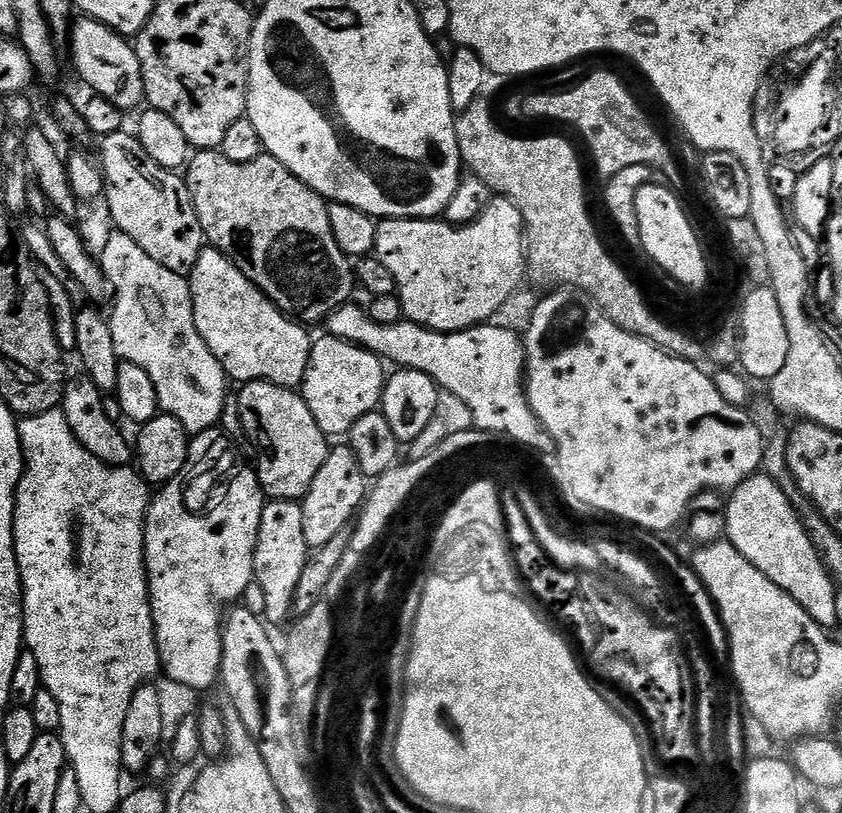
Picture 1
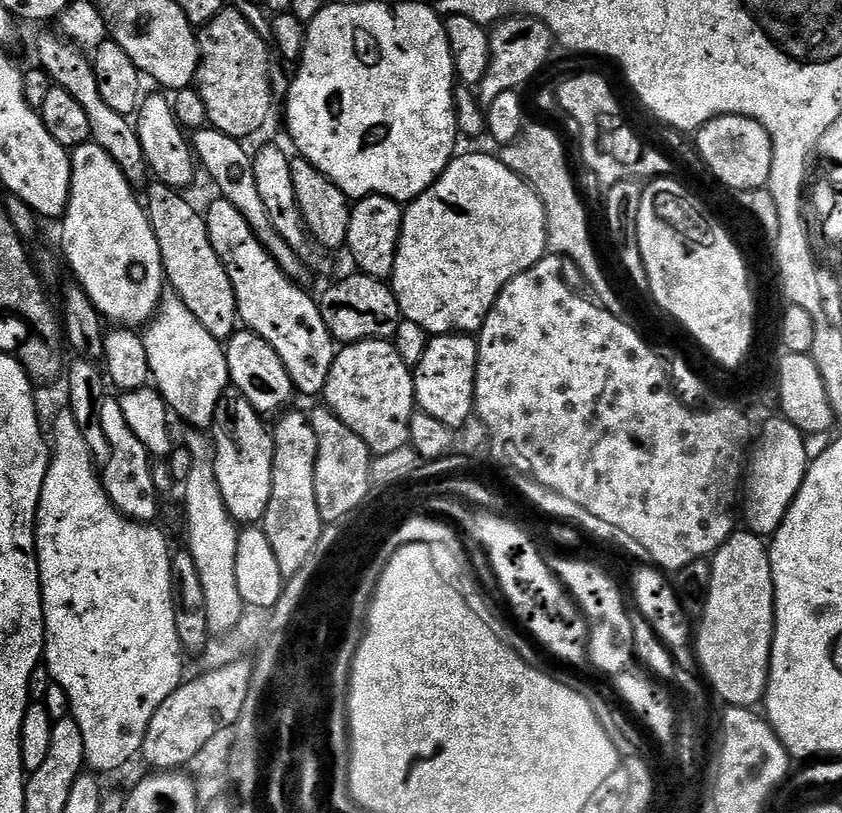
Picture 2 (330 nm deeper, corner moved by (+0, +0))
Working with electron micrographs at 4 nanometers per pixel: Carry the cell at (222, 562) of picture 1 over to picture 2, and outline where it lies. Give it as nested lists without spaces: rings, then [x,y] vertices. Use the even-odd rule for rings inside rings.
[[[235,390],[225,392],[224,396],[218,402],[216,407],[215,418],[210,429],[210,437],[216,446],[216,474],[218,486],[222,490],[222,498],[226,502],[226,510],[232,515],[233,520],[240,526],[256,526],[261,523],[266,514],[266,510],[270,506],[270,498],[272,497],[272,479],[274,478],[274,442],[272,441],[272,433],[269,425],[264,425],[261,413],[254,410],[254,406],[250,406],[250,402],[246,402],[246,398],[242,398],[242,394]]]

